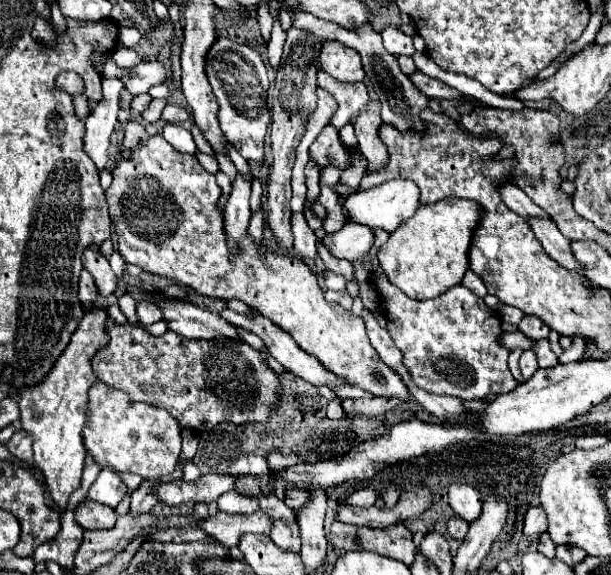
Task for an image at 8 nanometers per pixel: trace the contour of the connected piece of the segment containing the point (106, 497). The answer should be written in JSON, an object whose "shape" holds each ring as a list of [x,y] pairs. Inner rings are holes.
{"shape":[[[103,469],[99,473],[99,477],[95,479],[95,483],[91,485],[87,497],[97,501],[97,503],[103,503],[103,505],[117,507],[121,503],[121,499],[125,497],[125,491],[127,489],[125,489],[123,481],[119,479],[119,475],[115,475],[113,471]]]}

